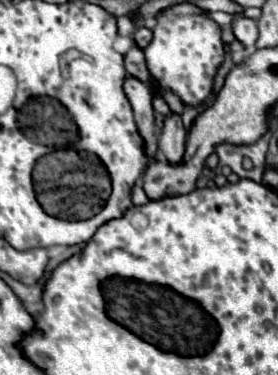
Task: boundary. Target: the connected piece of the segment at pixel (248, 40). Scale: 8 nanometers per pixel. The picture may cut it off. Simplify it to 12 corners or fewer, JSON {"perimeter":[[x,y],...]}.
{"perimeter":[[250,18],[232,22],[234,36],[246,46],[258,40],[256,22]]}

